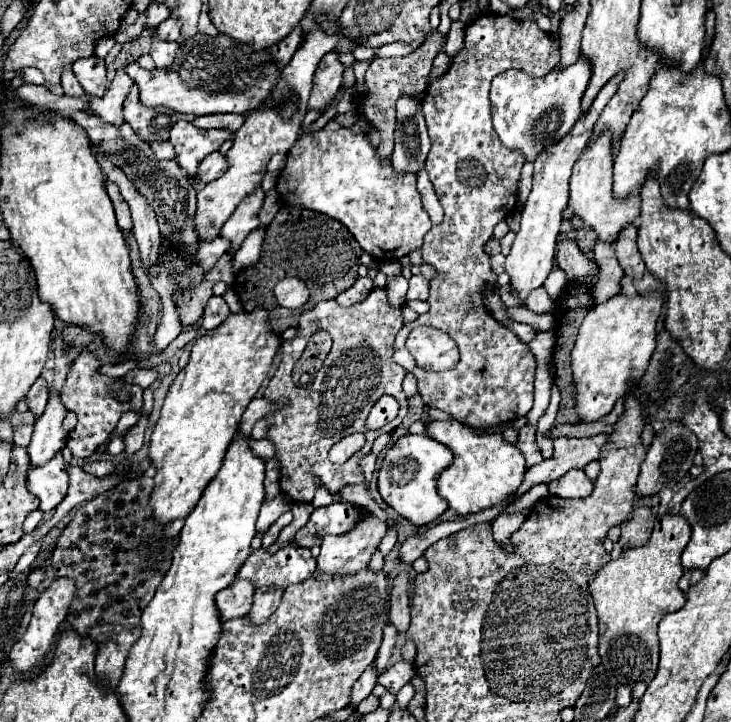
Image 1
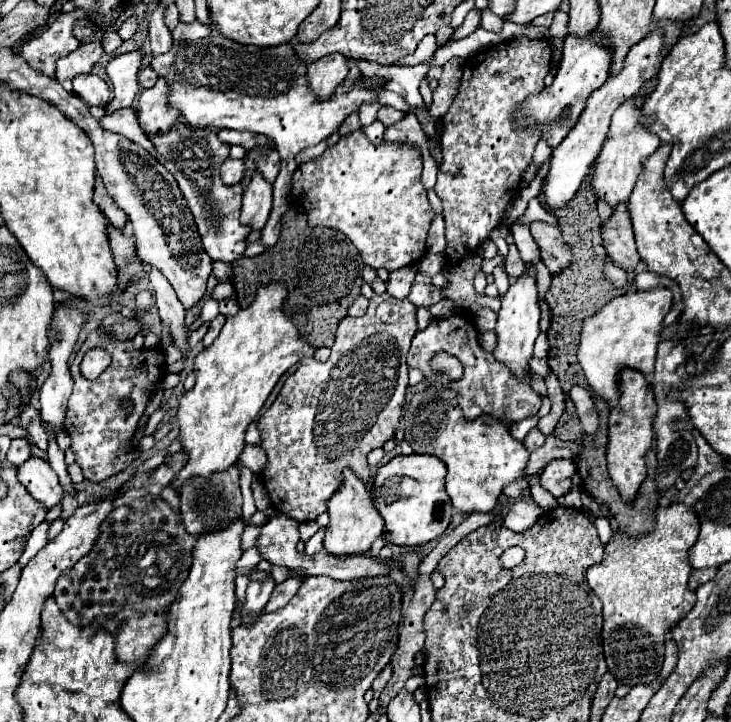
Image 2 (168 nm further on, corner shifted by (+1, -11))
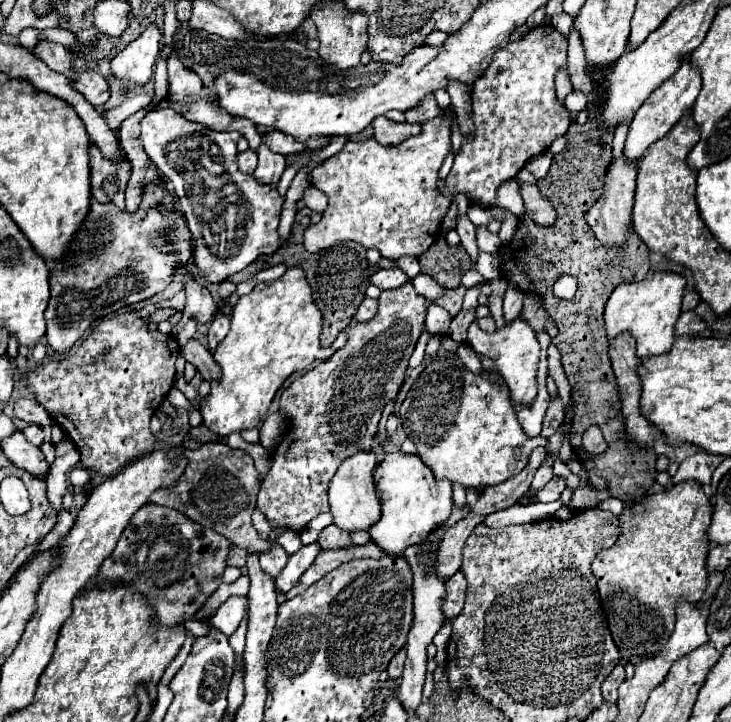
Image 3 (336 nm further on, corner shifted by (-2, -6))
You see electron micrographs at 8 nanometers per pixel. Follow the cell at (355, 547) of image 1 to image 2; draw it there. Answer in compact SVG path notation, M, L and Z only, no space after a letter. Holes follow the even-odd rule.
M351 469L341 471L341 475L343 481L337 493L327 501L329 525L325 527L325 549L333 555L365 555L371 543L383 535L383 517L375 509L365 483Z

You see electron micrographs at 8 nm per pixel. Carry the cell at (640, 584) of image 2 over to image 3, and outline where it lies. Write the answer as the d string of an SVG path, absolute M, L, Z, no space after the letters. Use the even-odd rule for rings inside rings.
M688 480L672 486L670 490L652 494L640 502L626 506L618 518L620 536L612 548L600 550L596 554L592 562L592 574L598 578L598 590L602 606L606 608L608 628L620 650L620 656L624 662L636 666L660 654L662 644L666 642L666 638L672 636L678 600L682 598L686 602L698 602L706 590L708 574L704 564L710 548L706 540L706 528L712 518L712 506L710 500L704 496L700 484Z

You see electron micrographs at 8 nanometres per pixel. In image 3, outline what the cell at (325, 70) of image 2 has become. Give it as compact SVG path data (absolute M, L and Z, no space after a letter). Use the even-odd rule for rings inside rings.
M318 2L318 6L312 10L310 18L314 20L316 28L318 28L318 40L320 40L320 48L318 54L320 58L330 64L330 66L340 66L340 68L352 68L360 64L360 56L366 50L366 16L364 14L352 14L344 10L344 4L326 4L326 2Z

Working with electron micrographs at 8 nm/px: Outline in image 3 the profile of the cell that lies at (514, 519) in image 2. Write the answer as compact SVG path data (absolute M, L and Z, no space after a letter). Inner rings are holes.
M542 464L542 466L540 466L540 470L536 472L534 480L532 480L530 490L532 490L532 492L536 492L536 490L538 490L538 488L542 488L550 478L552 478L552 468L550 468L550 466L546 466L546 464Z

